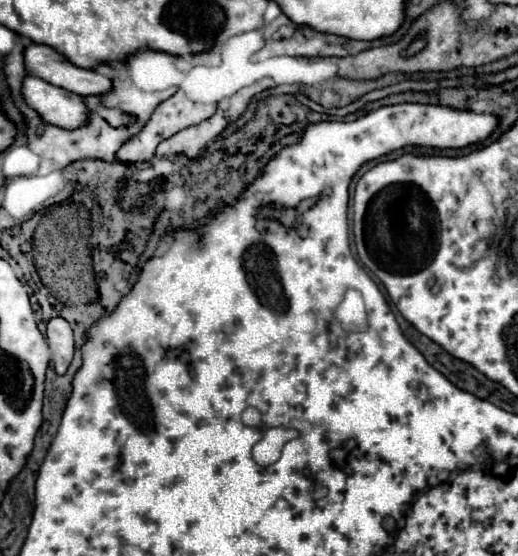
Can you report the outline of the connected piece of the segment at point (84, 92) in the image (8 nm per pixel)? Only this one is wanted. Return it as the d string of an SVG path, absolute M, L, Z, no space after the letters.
M31 43L29 47L25 47L23 57L25 57L25 69L29 75L41 77L51 85L63 87L81 97L103 95L111 89L109 77L95 73L93 69L75 67L63 55L59 55L55 49L47 45Z

